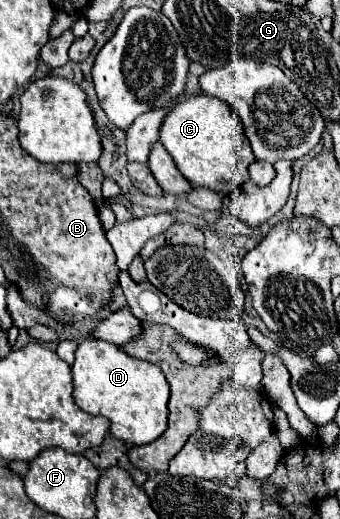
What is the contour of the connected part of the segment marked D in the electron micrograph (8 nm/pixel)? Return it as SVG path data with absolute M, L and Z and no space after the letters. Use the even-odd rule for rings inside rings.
M87 338L77 346L71 370L75 404L83 412L105 416L111 422L111 434L115 438L131 446L143 446L165 432L169 416L169 384L155 364L133 358L107 340Z

